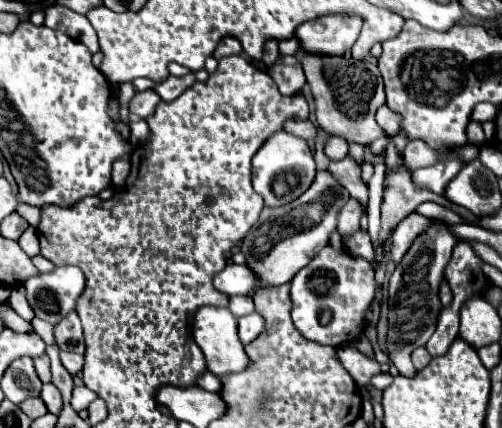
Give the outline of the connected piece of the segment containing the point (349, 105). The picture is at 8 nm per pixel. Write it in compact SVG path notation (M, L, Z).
M304 52L302 68L316 102L318 126L330 136L340 136L346 142L370 146L372 130L380 130L374 120L376 110L386 102L378 66L372 60L352 60L344 56L308 56L308 52Z

